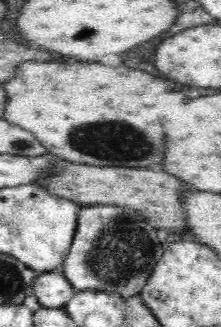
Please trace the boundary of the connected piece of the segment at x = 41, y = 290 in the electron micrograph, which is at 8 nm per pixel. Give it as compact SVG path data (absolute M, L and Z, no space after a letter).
M64 267L38 273L33 283L33 293L43 307L62 308L78 293L64 275Z

